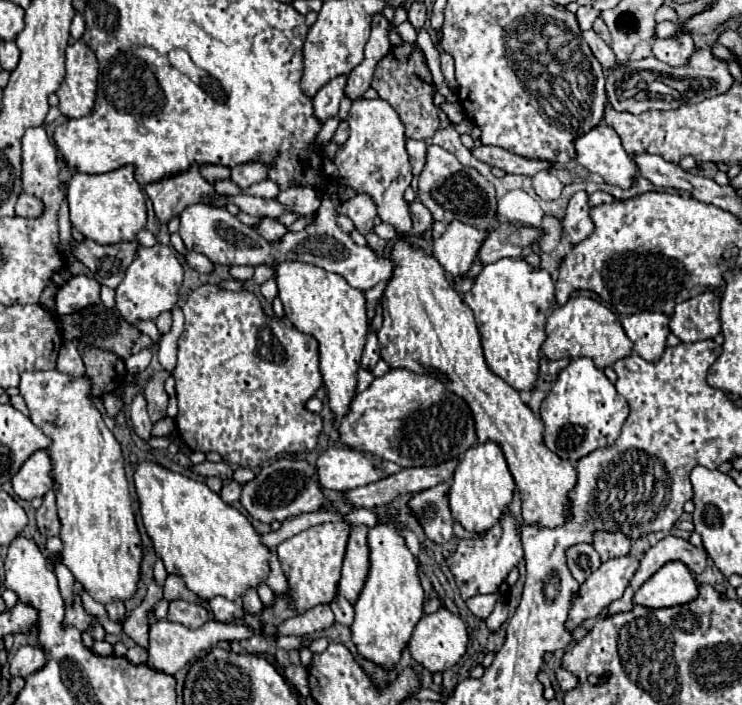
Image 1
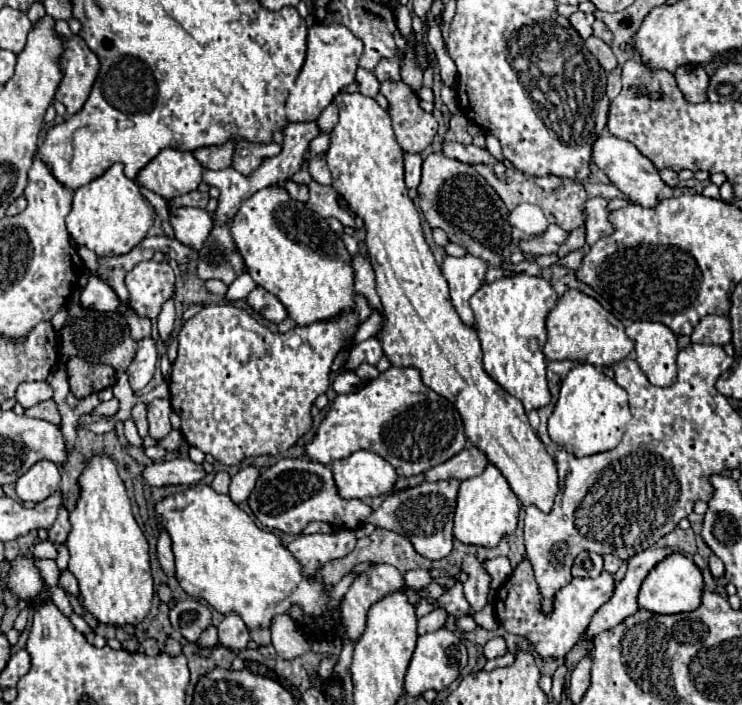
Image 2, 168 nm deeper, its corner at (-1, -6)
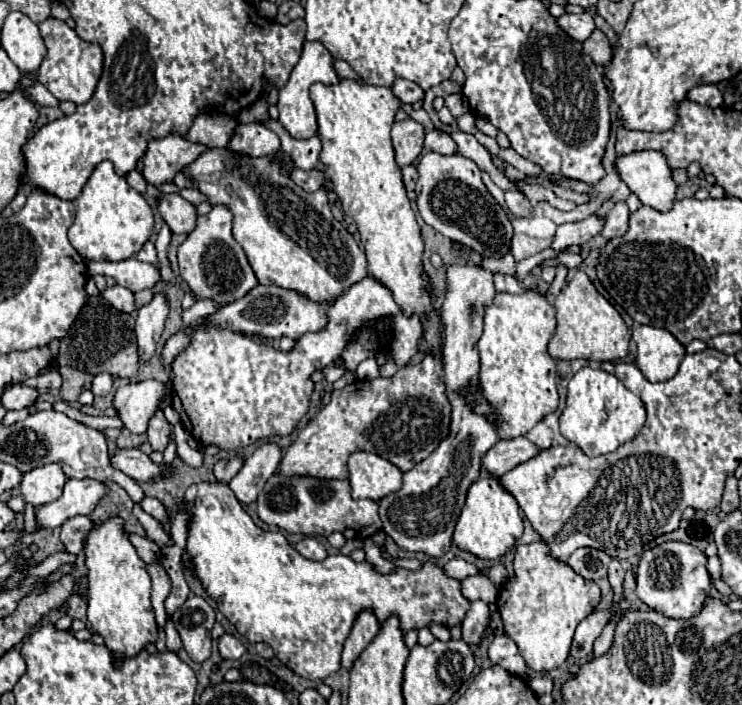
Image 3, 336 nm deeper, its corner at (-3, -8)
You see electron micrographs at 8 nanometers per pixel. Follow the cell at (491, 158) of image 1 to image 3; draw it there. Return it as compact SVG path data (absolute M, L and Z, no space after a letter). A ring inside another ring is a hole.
M432 130L424 134L424 148L432 150L432 152L440 152L440 154L454 154L456 152L456 142L440 130Z

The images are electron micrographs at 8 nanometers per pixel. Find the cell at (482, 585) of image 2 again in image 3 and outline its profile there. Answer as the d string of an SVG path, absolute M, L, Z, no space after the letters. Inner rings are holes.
M480 600L472 602L472 606L462 622L462 640L468 646L480 646L480 642L484 640L484 632L488 628L488 618L490 618L488 604L484 604Z

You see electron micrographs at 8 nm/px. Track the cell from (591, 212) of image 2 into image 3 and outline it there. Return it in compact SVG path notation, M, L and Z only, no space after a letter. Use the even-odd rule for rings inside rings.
M626 202L614 204L612 212L606 214L606 224L604 224L602 236L606 240L610 240L614 236L622 236L628 230L628 218L630 218L630 210L628 210Z

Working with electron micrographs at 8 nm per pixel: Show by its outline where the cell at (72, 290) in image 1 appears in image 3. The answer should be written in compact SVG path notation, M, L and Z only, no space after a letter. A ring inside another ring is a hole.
M114 286L114 288L106 288L102 292L102 298L112 304L114 308L122 310L122 312L128 312L132 314L136 310L136 304L134 304L134 292L122 288L122 286Z

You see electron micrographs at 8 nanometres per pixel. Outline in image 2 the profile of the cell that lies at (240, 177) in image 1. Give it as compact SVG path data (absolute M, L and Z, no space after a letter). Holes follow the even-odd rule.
M238 142L234 146L234 162L232 168L236 168L236 172L244 172L244 176L248 176L248 172L256 172L256 168L260 168L260 164L266 158L274 158L280 154L280 144L272 142L272 144L252 144L252 142Z

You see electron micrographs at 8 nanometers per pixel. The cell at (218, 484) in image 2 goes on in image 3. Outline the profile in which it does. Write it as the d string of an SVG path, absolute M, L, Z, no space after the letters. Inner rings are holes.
M238 454L232 456L232 458L222 458L222 460L218 460L218 462L214 464L214 476L216 476L216 480L228 482L230 478L234 478L234 476L240 472L242 464L244 464L244 458L238 456Z

